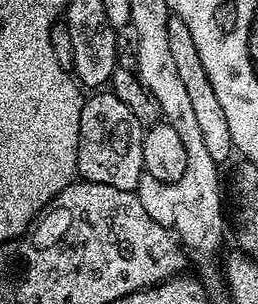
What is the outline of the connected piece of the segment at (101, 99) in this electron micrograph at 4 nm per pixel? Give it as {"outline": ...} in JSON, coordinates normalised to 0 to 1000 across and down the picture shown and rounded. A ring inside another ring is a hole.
{"outline":[[[434,299],[368,306],[380,306],[368,319],[337,316],[322,329],[310,365],[298,579],[326,595],[446,615],[473,609],[473,451],[519,451],[519,438],[488,438],[488,424],[519,424],[527,378],[512,378]]]}

